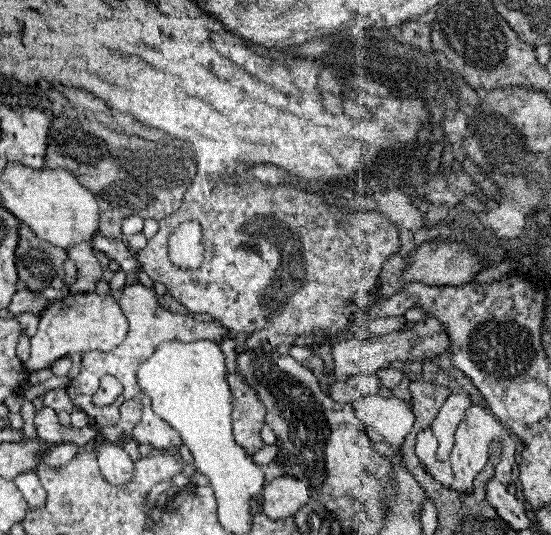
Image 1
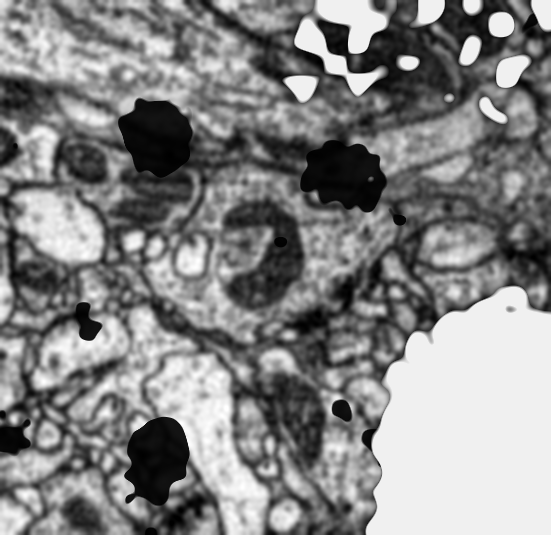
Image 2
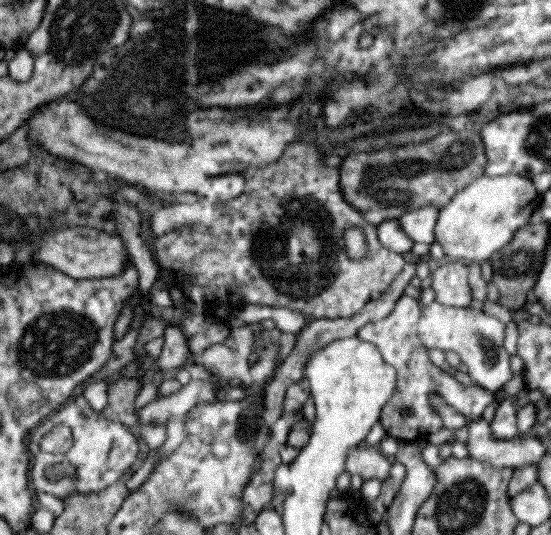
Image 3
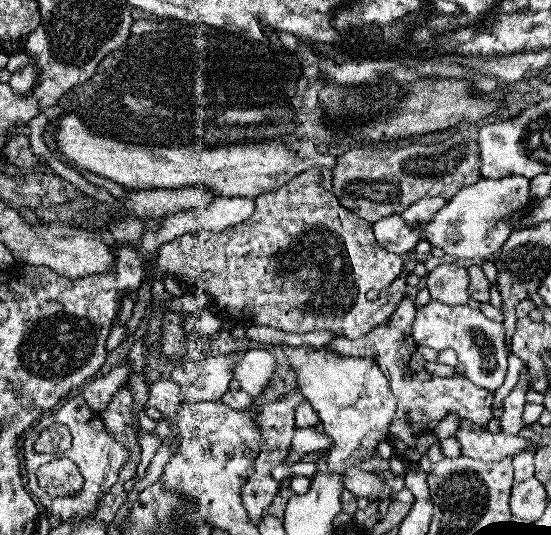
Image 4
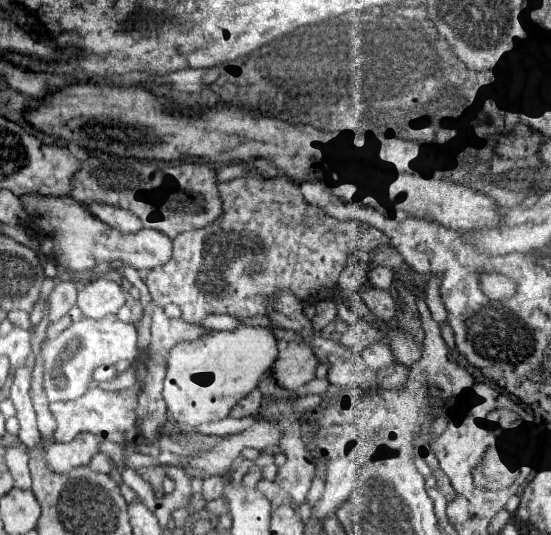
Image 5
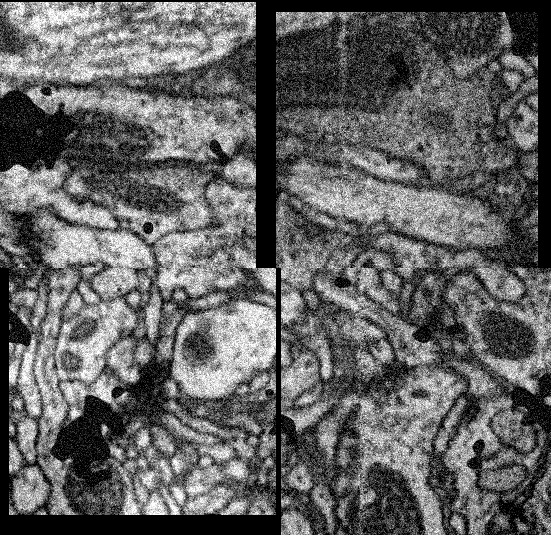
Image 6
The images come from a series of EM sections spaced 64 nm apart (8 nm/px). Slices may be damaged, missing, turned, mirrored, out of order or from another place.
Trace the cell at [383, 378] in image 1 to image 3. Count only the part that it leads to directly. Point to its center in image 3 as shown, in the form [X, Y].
[174, 355]

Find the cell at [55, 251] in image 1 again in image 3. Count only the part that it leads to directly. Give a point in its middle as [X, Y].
[515, 268]

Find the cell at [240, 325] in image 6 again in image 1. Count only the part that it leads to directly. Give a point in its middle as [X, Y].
[186, 383]

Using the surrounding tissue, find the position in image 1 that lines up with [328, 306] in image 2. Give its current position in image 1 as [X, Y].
[332, 322]

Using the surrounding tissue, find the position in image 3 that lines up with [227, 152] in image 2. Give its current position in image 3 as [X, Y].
[319, 141]

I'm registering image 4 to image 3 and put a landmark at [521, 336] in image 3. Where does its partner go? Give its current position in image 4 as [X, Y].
[520, 334]

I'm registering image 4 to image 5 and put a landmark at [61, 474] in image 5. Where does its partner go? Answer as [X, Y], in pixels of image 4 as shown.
[484, 461]

